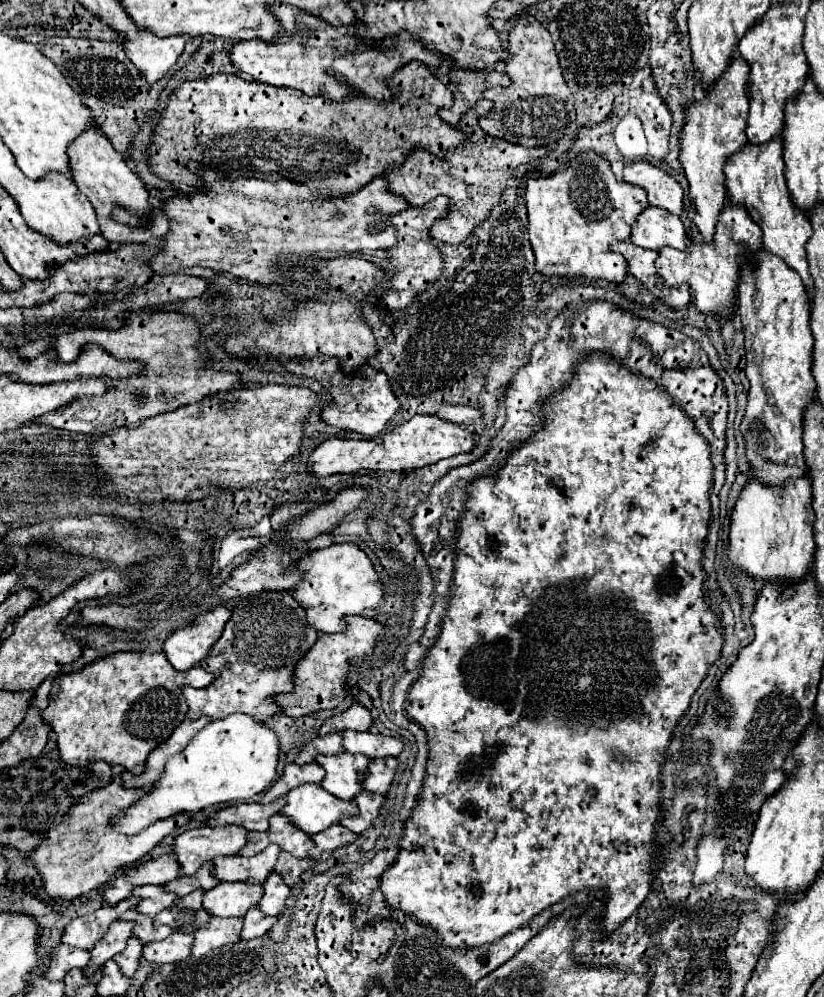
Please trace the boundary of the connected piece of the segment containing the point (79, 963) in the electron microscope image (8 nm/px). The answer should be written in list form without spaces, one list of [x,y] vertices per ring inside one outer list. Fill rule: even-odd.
[[[59,944],[53,954],[49,954],[49,966],[45,968],[45,978],[47,980],[63,980],[65,974],[73,968],[85,968],[89,962],[89,952],[87,950],[77,950],[73,946]]]

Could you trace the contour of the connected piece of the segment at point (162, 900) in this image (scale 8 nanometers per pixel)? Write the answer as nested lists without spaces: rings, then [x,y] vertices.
[[[137,886],[133,892],[133,896],[139,898],[137,904],[137,912],[147,914],[147,916],[155,916],[161,910],[169,908],[175,902],[175,894],[165,894],[165,890],[161,886]]]

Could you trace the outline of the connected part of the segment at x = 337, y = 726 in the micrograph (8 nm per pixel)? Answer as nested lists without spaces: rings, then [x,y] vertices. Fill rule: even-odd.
[[[353,704],[349,710],[345,710],[339,716],[333,716],[323,722],[319,728],[319,736],[325,736],[327,732],[341,732],[341,730],[367,730],[371,726],[371,714],[365,706]]]

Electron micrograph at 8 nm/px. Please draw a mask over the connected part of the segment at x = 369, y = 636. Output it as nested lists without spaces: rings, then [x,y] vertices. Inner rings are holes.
[[[347,616],[345,618],[347,628],[337,634],[321,634],[317,642],[311,646],[311,650],[297,662],[295,668],[295,688],[287,694],[277,694],[273,696],[273,702],[281,708],[285,716],[299,718],[307,714],[315,714],[319,710],[331,710],[337,708],[345,694],[347,694],[347,666],[351,660],[365,658],[373,652],[373,646],[377,642],[377,636],[383,636],[385,628],[363,616]]]

